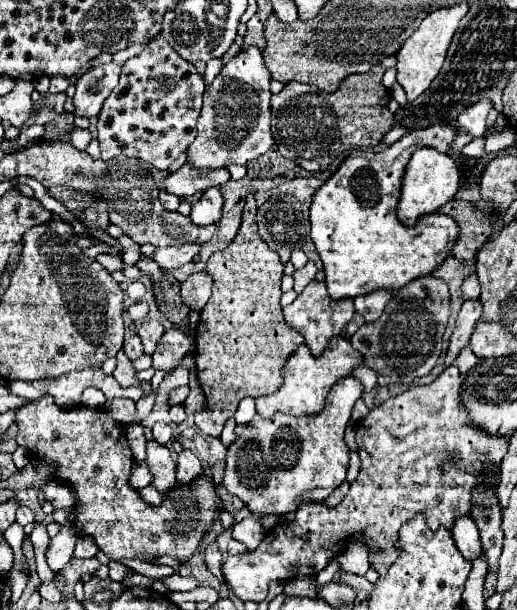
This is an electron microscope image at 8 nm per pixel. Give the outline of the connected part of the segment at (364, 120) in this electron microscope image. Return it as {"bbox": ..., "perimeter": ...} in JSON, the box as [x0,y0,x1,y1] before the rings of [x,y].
{"bbox":[272,64,394,174],"perimeter":[[[376,64],[366,74],[352,74],[348,78],[344,78],[340,82],[338,90],[332,94],[320,92],[318,88],[312,88],[310,84],[288,82],[280,94],[272,96],[272,136],[274,136],[274,142],[280,150],[280,154],[284,158],[296,162],[304,170],[316,174],[316,172],[324,172],[336,158],[340,158],[350,148],[378,146],[382,142],[384,134],[388,134],[390,128],[394,126],[394,122],[392,122],[394,118],[388,110],[390,90],[382,86],[384,70],[386,68],[382,64]]]}

